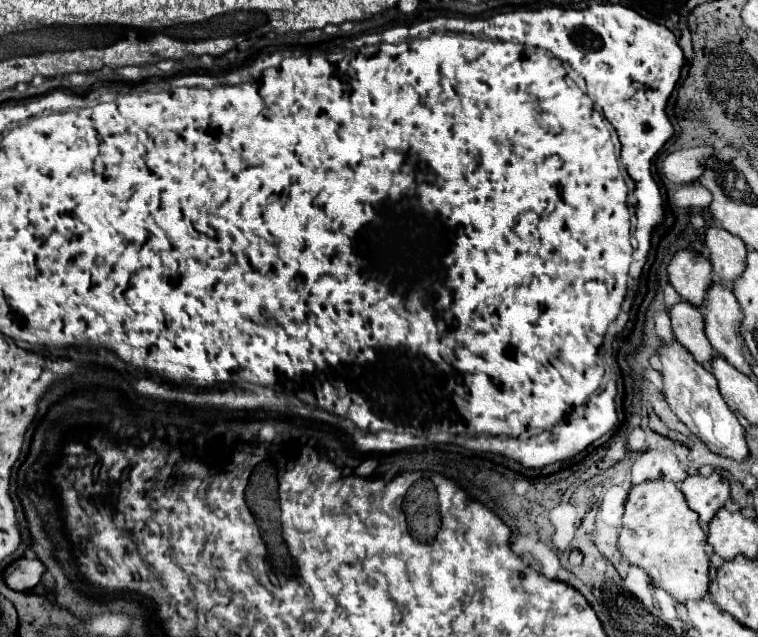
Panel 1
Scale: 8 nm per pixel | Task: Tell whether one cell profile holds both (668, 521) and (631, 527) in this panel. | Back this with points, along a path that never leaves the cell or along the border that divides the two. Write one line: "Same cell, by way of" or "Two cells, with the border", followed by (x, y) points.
Same cell, by way of (649, 525)

